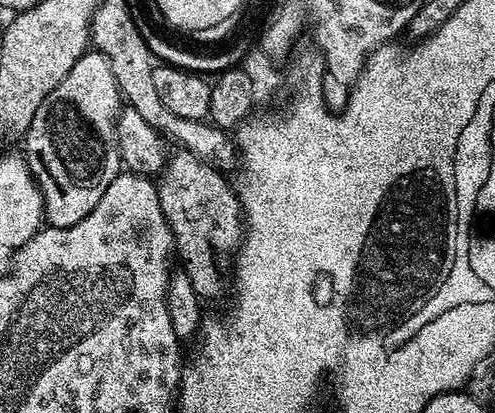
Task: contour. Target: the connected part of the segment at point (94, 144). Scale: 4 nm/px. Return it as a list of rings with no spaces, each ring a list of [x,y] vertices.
[[[87,50],[84,55],[68,70],[68,78],[52,90],[40,102],[40,110],[36,110],[36,118],[32,118],[30,129],[26,131],[24,155],[28,170],[38,183],[42,195],[44,220],[49,227],[67,228],[83,220],[92,210],[96,210],[96,202],[104,198],[104,190],[112,186],[120,171],[118,140],[114,136],[114,122],[123,107],[122,95],[118,93],[116,78],[112,78],[112,70],[108,58],[96,50]]]

